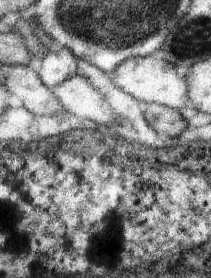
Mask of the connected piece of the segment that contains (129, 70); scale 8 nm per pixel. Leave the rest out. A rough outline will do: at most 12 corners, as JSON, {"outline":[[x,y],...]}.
{"outline":[[146,56],[123,61],[111,79],[137,102],[190,106],[175,66]]}

